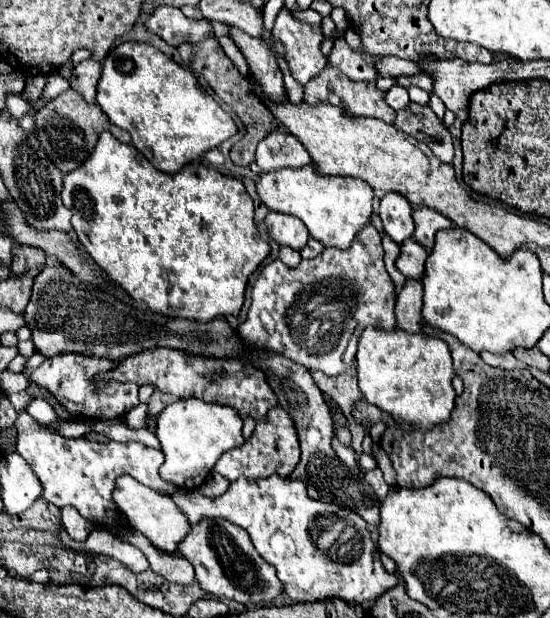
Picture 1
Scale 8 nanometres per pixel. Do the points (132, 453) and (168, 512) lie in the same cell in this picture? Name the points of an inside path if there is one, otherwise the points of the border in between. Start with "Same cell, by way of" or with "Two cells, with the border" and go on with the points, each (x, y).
Two cells, with the border (112, 496), (116, 480), (124, 474), (131, 475), (139, 483), (152, 487), (155, 491), (171, 496)

